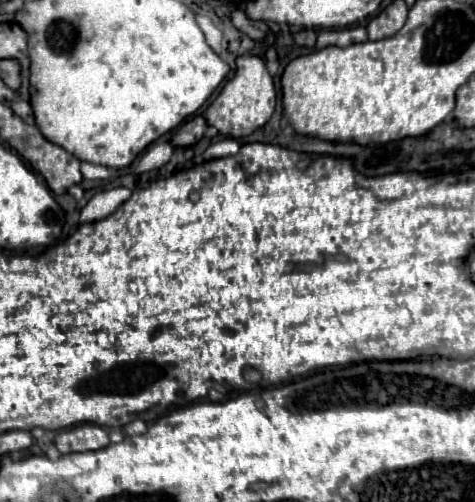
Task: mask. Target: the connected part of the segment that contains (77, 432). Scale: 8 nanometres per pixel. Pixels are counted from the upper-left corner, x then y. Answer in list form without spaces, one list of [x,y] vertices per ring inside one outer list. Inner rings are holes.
[[[85,423],[85,425],[65,429],[55,437],[55,447],[61,453],[97,451],[97,449],[103,449],[107,445],[109,445],[107,429],[93,425],[93,423]]]

